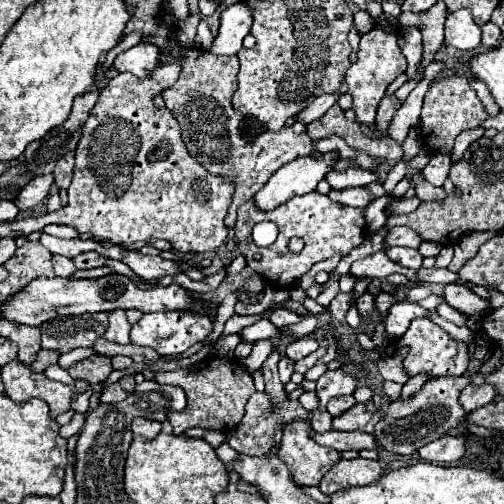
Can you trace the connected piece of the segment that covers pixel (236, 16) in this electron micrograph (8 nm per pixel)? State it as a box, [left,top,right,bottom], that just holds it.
[209,2,253,56]

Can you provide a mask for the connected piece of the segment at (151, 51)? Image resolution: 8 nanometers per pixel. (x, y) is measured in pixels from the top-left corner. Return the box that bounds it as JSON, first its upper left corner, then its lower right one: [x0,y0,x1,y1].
[113,44,159,78]

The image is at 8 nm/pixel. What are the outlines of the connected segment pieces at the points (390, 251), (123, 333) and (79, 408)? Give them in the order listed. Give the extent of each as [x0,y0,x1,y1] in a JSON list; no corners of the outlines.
[[385,246,423,270],[105,310,131,344],[71,386,92,413]]

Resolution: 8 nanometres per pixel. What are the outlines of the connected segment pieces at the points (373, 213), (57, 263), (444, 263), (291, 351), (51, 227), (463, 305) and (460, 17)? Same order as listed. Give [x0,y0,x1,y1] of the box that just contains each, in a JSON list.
[[364,196,391,234],[53,256,77,278],[435,245,454,268],[285,338,319,360],[43,224,79,238],[443,284,491,316],[445,10,481,50]]

